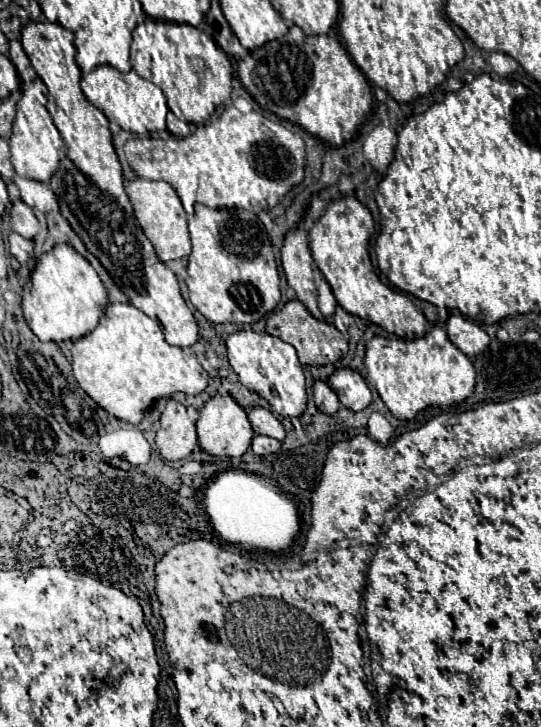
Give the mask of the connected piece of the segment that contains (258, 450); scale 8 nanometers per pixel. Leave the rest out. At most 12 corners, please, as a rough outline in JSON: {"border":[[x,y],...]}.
{"border":[[254,436],[252,452],[266,456],[278,452],[282,442],[270,436]]}

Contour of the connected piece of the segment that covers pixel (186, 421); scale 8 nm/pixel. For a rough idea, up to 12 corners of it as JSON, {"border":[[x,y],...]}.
{"border":[[168,400],[156,446],[170,462],[186,460],[198,446],[186,406]]}

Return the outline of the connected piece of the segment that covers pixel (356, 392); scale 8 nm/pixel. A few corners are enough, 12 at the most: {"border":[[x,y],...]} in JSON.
{"border":[[350,368],[336,370],[328,384],[350,410],[364,410],[372,392]]}

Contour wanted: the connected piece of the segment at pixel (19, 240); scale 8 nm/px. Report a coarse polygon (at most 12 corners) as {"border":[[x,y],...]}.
{"border":[[10,232],[12,256],[20,264],[32,258],[34,242]]}

